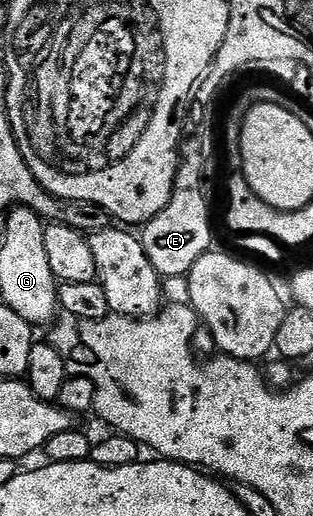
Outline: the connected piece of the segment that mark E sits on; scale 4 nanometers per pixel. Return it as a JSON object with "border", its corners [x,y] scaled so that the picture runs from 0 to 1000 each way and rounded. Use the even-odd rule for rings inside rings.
{"border":[[[581,360],[543,382],[511,415],[466,428],[447,463],[508,535],[594,535],[633,502],[674,486],[684,442],[671,436],[671,407],[674,397],[633,374],[629,362]]]}

